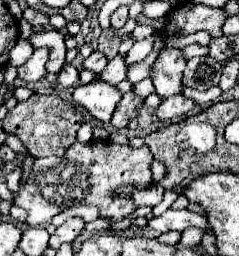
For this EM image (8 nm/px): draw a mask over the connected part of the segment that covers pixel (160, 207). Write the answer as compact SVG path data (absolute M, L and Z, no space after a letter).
M165 191L163 200L152 209L154 217L160 216L162 213L170 209L173 202L180 196L180 194L173 191Z

